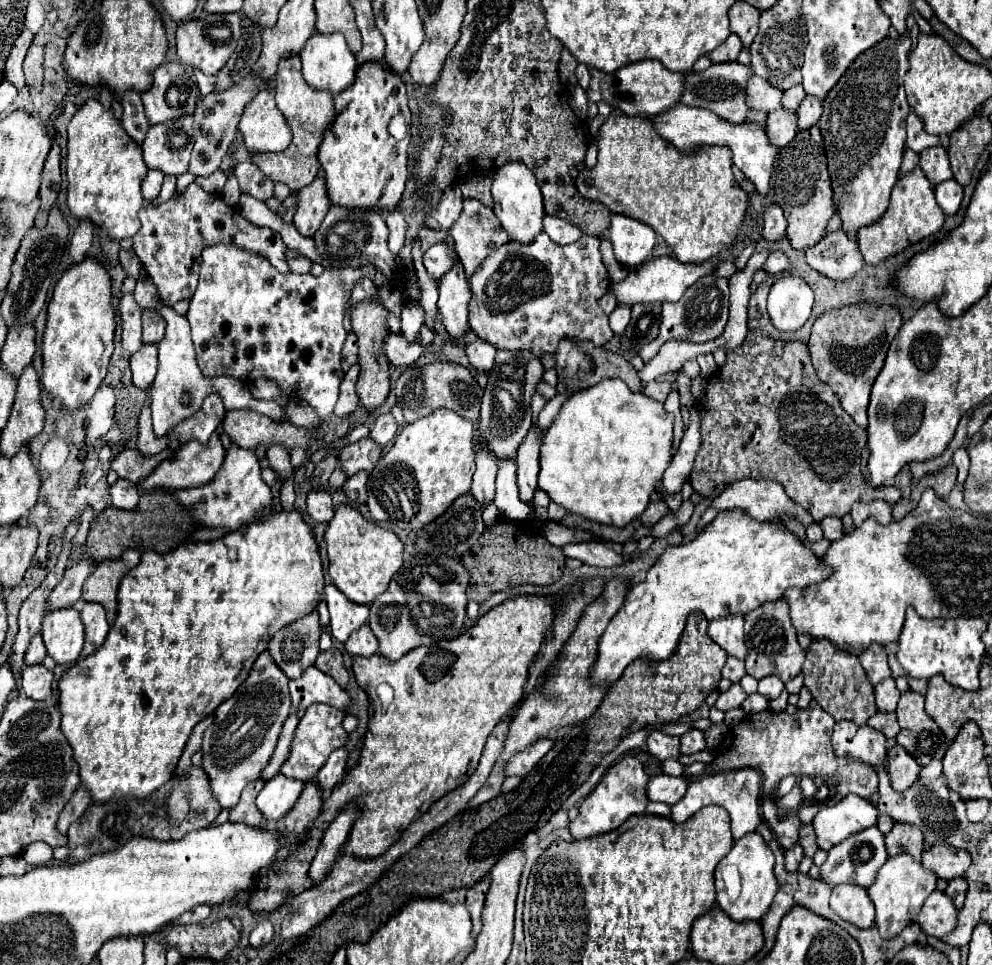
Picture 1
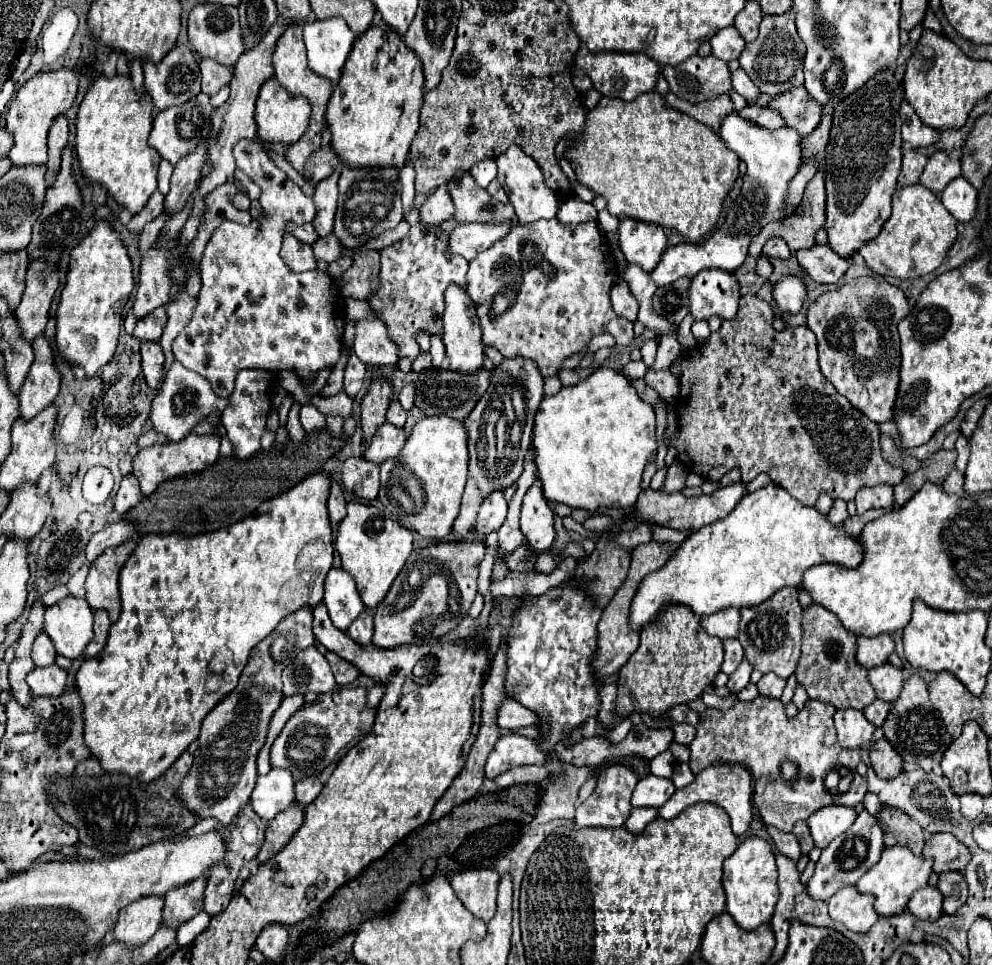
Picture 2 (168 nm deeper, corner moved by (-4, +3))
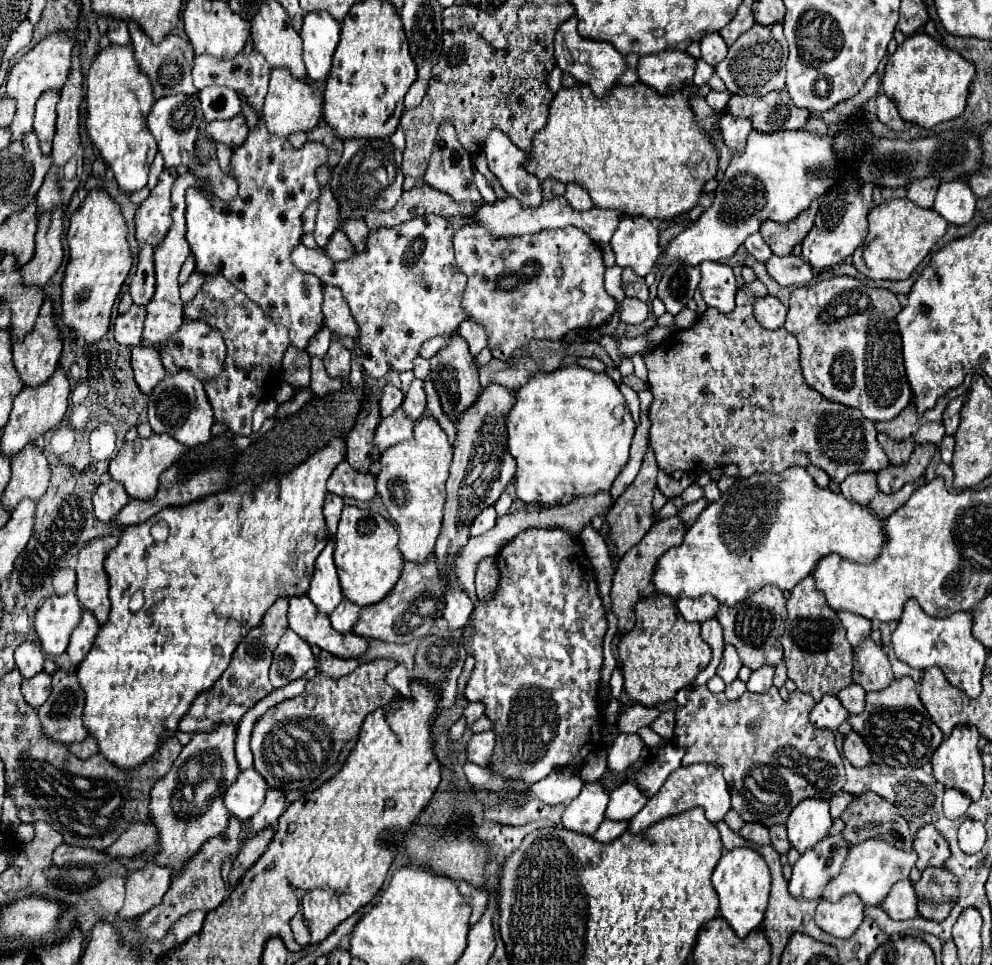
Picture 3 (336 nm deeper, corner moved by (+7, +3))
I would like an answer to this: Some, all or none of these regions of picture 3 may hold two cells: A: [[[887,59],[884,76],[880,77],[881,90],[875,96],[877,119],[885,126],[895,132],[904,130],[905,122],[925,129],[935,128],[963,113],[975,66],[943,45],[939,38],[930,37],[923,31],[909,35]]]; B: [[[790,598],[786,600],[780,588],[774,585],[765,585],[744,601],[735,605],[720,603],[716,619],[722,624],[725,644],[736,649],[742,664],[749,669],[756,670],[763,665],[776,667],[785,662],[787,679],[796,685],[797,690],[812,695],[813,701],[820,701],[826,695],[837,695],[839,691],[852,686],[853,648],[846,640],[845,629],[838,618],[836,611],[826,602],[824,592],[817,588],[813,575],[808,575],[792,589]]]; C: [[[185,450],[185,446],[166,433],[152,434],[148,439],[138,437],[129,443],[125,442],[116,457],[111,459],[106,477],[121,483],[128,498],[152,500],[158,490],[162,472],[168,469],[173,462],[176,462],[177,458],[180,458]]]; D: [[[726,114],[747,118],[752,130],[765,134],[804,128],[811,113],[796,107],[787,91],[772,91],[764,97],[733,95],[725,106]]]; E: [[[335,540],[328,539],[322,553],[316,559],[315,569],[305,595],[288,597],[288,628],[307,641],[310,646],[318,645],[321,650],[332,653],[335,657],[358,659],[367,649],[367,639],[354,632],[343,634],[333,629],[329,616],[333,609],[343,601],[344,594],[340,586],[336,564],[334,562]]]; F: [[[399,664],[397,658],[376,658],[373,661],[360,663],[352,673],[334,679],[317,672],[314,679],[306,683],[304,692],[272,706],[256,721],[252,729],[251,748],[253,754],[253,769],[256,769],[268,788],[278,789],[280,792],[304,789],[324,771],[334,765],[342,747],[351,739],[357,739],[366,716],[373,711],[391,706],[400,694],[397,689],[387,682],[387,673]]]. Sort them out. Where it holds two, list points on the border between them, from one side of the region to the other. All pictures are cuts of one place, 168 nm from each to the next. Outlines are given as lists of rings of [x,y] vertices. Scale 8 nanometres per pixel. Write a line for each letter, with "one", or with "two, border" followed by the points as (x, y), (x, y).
A: two, border (880, 91), (893, 103), (899, 115), (905, 121)
B: two, border (787, 600), (785, 603), (784, 628), (779, 639), (783, 661)
C: one
D: one
E: two, border (305, 595), (321, 612), (328, 616)
F: one

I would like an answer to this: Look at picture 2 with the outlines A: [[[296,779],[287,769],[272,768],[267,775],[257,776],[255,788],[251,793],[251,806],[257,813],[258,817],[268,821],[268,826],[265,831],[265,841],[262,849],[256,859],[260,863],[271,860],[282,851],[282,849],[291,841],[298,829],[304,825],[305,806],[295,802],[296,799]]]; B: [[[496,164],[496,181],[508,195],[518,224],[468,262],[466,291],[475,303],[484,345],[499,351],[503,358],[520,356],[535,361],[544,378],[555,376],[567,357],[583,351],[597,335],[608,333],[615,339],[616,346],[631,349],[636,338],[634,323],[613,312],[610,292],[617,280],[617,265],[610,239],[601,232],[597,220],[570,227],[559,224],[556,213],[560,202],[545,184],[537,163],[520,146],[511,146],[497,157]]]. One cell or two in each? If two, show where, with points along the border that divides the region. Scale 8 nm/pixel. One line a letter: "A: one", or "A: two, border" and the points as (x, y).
A: two, border (294, 802), (282, 811), (279, 811), (268, 822)
B: two, border (555, 218), (537, 220), (534, 223), (528, 224), (518, 224)

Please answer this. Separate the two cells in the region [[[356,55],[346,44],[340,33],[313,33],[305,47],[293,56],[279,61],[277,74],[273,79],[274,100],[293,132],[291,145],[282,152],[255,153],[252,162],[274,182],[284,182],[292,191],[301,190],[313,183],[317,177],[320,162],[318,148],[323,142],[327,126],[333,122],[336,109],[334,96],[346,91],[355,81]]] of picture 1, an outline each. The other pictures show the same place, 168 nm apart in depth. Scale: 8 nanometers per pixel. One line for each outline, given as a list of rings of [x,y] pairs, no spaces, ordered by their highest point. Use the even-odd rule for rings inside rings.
[[[313,33],[307,39],[305,47],[299,52],[302,63],[303,78],[309,87],[318,88],[319,91],[329,91],[337,96],[339,92],[346,91],[355,81],[357,70],[356,55],[346,44],[346,40],[340,33],[322,34]]]
[[[299,54],[279,61],[277,74],[272,83],[275,88],[275,103],[291,127],[293,140],[282,152],[255,153],[252,162],[274,182],[284,182],[292,191],[298,191],[312,184],[321,168],[317,153],[327,126],[335,119],[334,95],[329,91],[319,91],[318,88],[309,87],[303,78]]]

